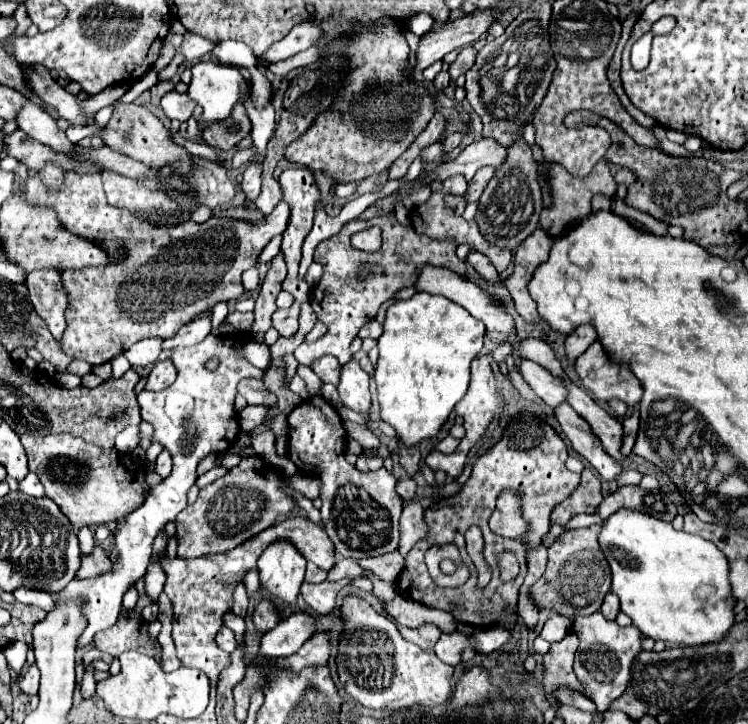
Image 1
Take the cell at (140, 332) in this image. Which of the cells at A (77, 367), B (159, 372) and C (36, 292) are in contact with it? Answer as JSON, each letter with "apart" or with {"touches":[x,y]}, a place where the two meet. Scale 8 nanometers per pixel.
{"A":{"touches":[84,360]},"B":"apart","C":{"touches":[65,306]}}

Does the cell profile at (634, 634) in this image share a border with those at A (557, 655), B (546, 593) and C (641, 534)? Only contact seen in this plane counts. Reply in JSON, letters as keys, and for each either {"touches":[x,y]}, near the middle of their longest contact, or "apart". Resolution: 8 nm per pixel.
{"A":{"touches":[573,664]},"B":{"touches":[586,615]},"C":{"touches":[640,630]}}

